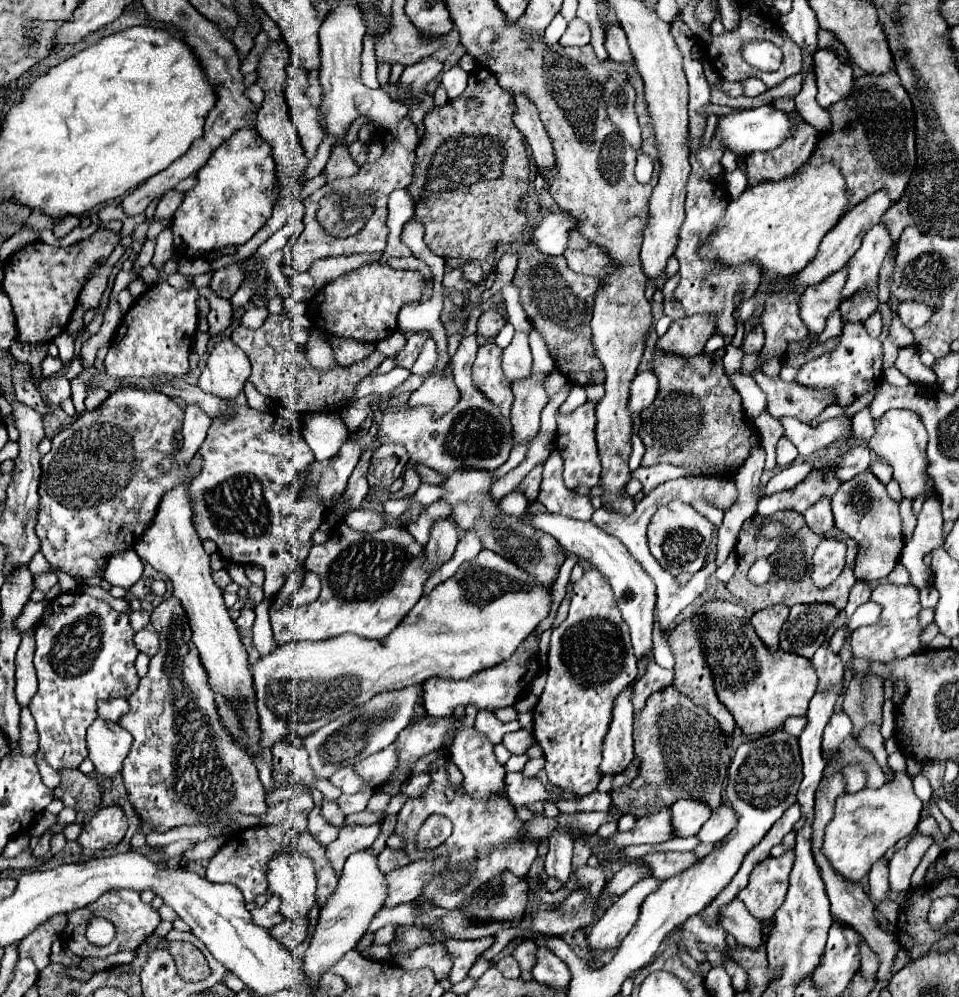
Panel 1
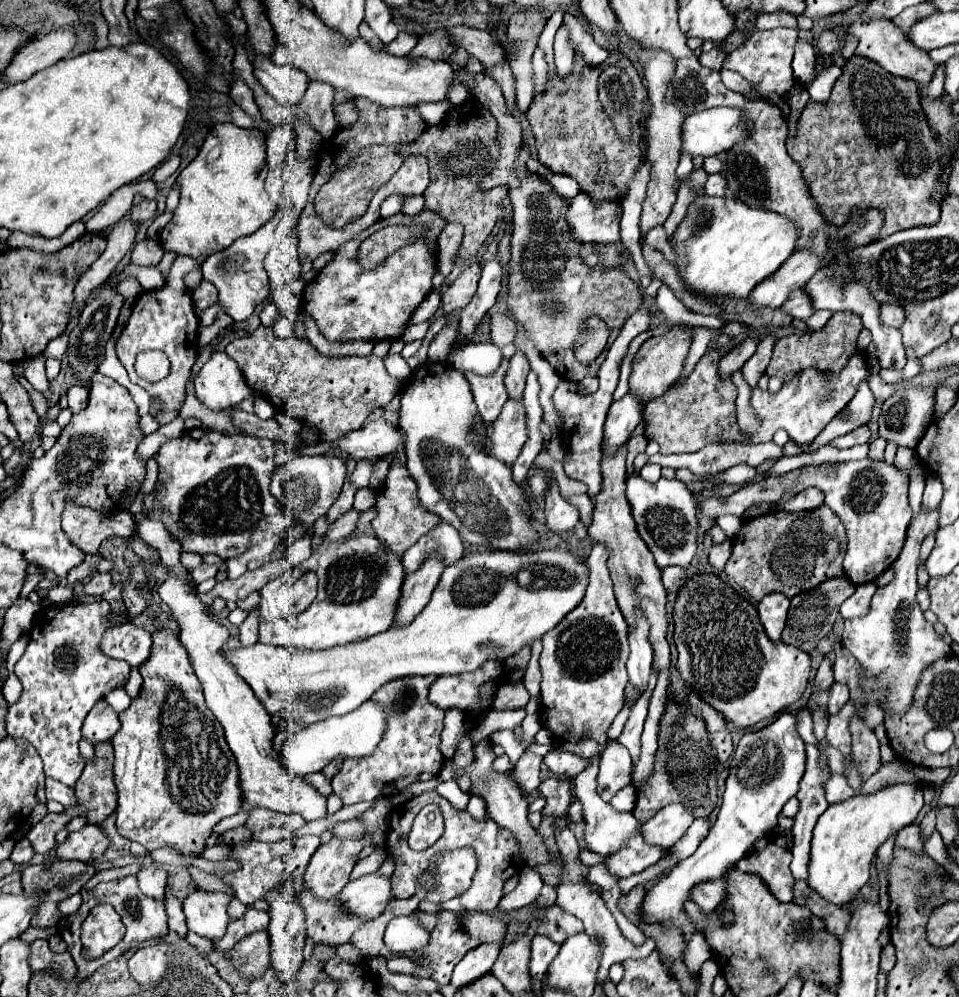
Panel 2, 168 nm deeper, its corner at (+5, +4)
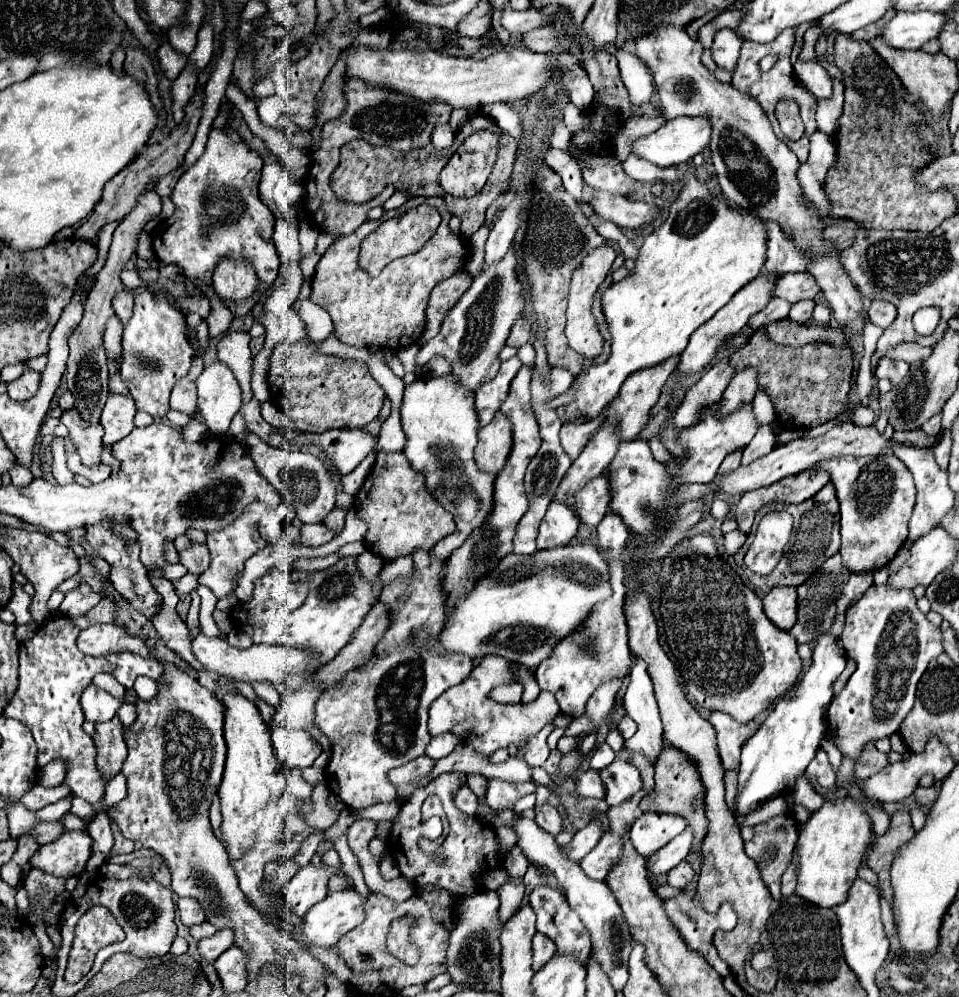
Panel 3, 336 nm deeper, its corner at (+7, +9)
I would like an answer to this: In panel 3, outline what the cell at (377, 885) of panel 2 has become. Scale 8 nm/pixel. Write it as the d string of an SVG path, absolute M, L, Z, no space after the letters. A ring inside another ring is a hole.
M341 890L317 902L303 918L301 930L309 944L333 946L365 918L365 898L355 890Z

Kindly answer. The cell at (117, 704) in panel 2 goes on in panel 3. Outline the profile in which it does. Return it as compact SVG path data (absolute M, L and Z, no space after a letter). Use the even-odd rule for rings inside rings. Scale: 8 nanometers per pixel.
M97 674L95 678L93 678L93 684L95 686L99 686L99 688L103 688L103 690L107 690L111 696L115 696L115 698L121 698L123 694L125 694L125 686L121 686L113 676L109 676L109 674Z

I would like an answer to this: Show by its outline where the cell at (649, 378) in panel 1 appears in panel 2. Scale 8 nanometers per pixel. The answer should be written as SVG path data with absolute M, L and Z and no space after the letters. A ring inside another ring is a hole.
M631 393L611 403L607 421L605 421L605 437L603 437L605 451L609 453L615 451L621 443L625 443L631 437L633 429L641 421L641 411L643 411L643 405L639 405L639 401L631 397Z

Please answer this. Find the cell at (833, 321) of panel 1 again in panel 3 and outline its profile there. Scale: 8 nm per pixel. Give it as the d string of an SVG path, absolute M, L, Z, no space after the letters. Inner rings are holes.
M819 302L813 312L813 322L819 326L829 326L829 320L831 320L831 308L827 304Z

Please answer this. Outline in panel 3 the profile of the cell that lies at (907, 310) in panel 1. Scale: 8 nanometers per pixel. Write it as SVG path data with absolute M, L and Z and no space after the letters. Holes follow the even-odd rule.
M873 300L871 306L869 306L869 320L881 328L887 328L893 320L895 320L897 312L895 312L895 306L889 304L889 302L883 302L883 300Z

